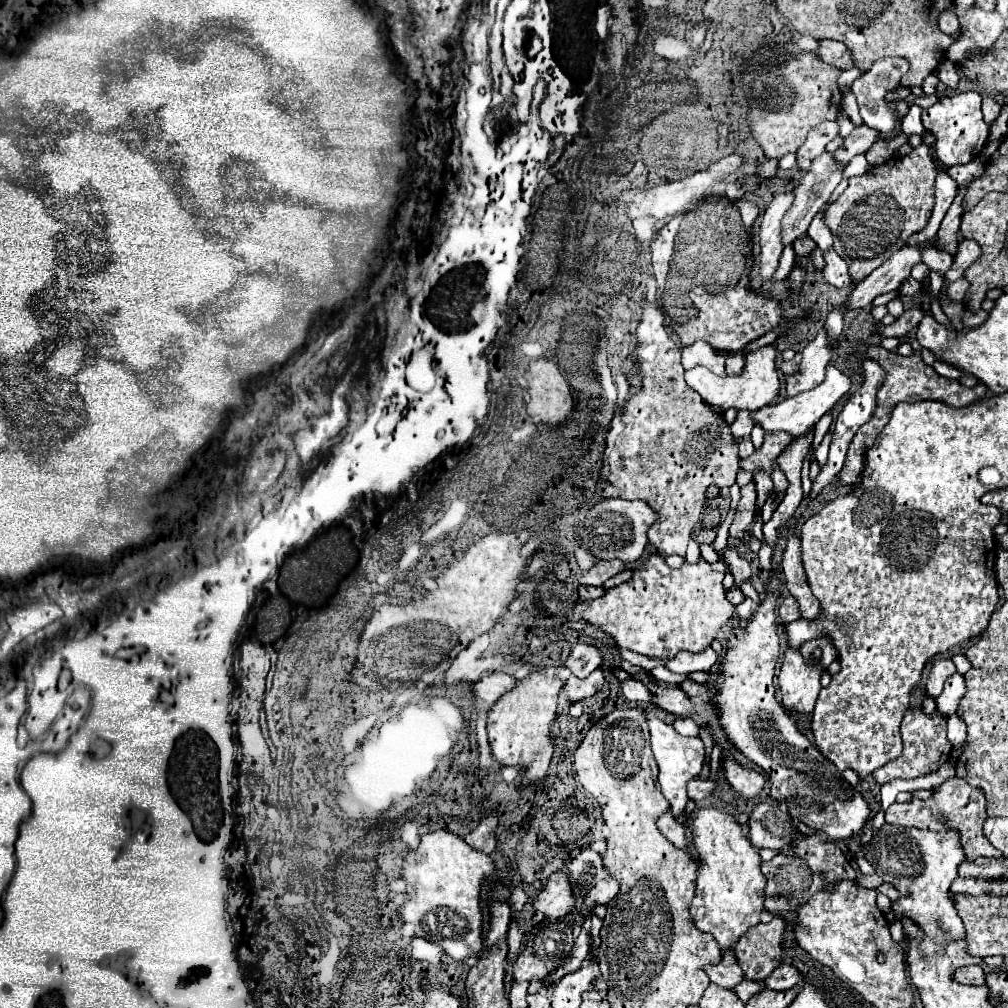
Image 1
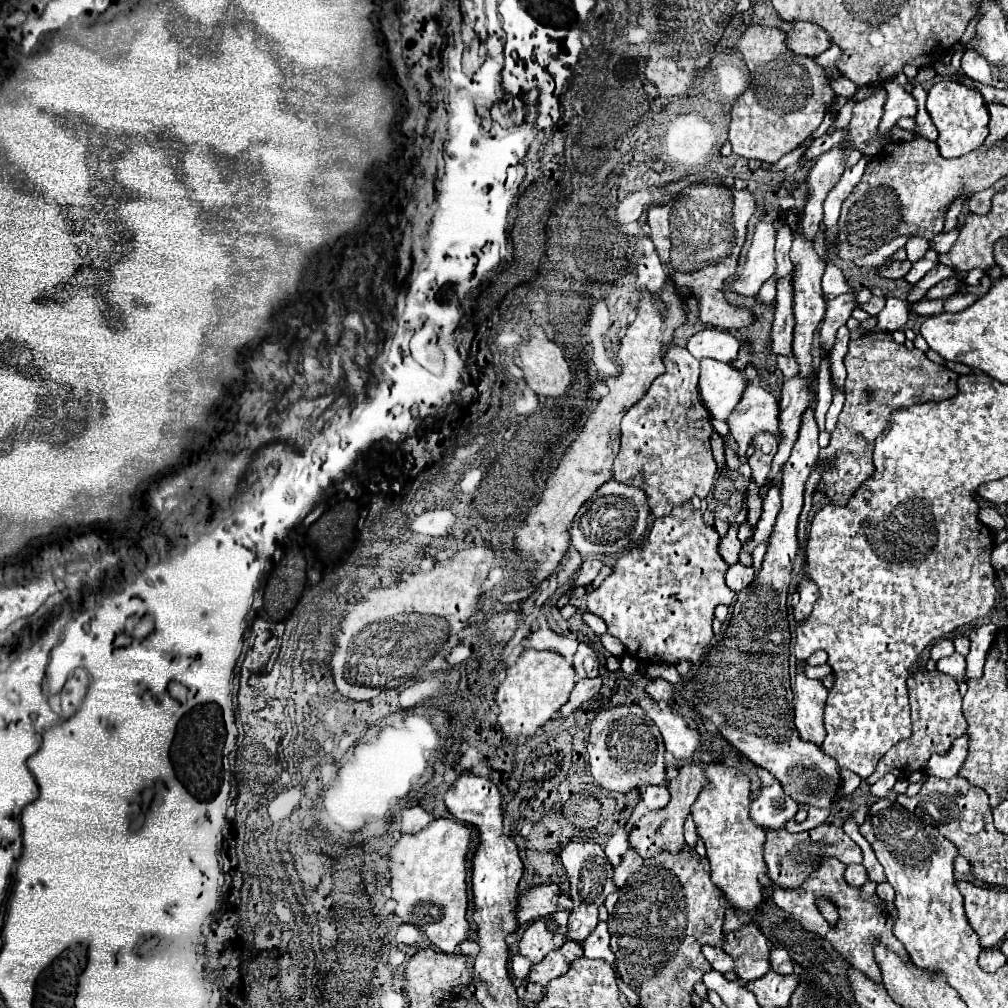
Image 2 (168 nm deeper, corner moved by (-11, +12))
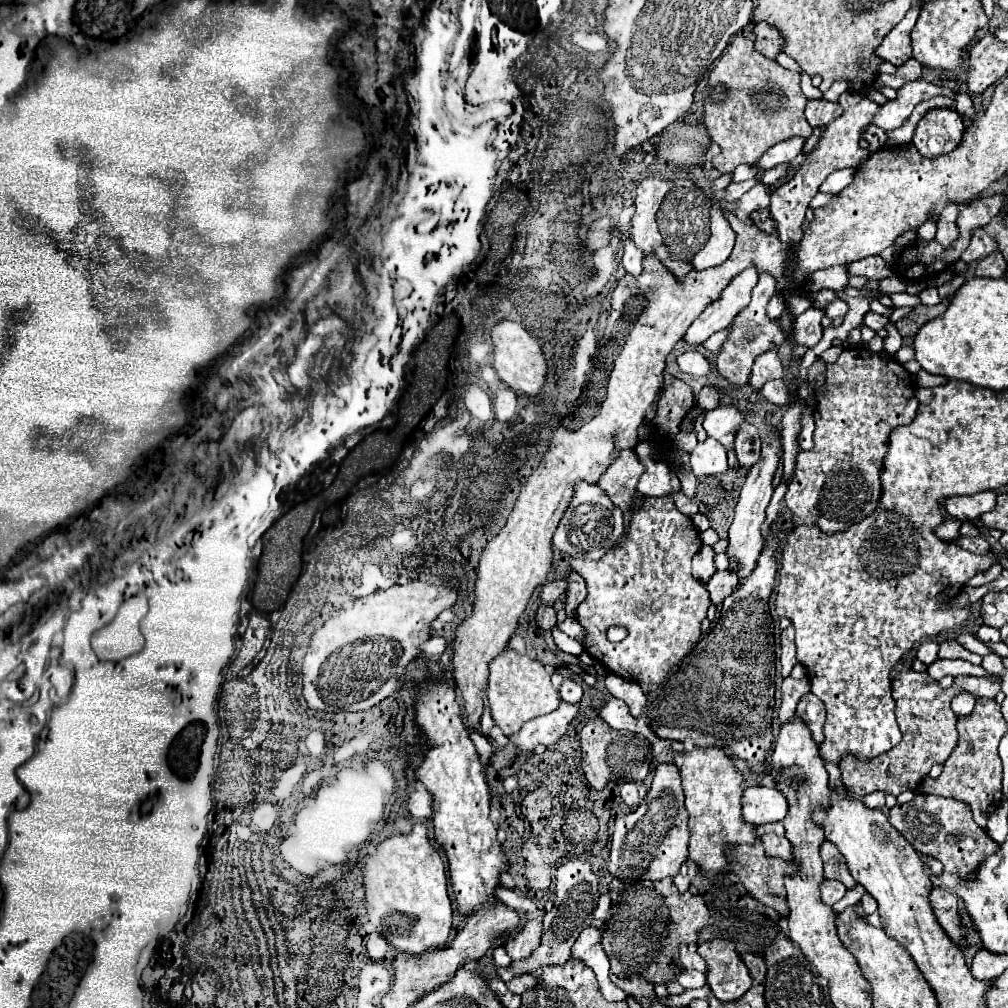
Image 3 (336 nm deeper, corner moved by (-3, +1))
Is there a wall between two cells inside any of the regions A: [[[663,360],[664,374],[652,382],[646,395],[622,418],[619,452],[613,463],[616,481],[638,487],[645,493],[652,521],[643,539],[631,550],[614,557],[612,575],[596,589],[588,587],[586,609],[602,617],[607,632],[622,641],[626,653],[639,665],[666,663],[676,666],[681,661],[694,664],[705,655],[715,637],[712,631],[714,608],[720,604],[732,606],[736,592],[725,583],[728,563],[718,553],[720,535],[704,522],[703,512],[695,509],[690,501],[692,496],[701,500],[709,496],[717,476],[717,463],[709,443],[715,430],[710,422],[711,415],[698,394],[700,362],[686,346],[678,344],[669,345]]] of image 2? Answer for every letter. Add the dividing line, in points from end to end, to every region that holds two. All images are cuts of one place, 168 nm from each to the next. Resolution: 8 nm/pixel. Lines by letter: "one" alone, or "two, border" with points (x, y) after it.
A: two, border (689, 500), (682, 501), (668, 513), (652, 519)

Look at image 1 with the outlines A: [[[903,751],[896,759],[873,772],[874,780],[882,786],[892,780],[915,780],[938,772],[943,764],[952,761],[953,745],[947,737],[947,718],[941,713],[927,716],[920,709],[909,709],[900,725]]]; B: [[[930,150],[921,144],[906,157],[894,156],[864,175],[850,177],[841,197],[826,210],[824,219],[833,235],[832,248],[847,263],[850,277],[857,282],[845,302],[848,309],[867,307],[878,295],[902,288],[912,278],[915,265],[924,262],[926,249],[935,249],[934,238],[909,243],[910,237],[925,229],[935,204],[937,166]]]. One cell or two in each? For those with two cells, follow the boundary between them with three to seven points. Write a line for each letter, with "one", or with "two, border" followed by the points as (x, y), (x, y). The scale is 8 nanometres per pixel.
A: one
B: two, border (908, 243), (904, 243), (880, 265), (857, 282)

